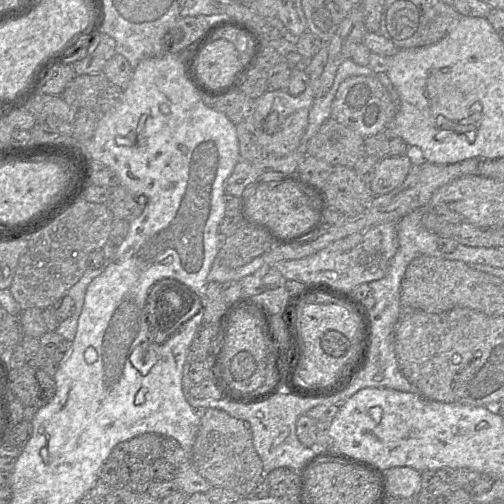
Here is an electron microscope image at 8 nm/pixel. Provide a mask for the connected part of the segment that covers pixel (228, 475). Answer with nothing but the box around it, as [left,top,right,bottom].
[190,408,264,497]

